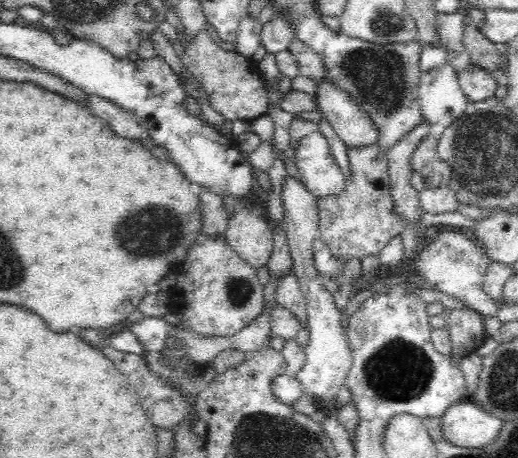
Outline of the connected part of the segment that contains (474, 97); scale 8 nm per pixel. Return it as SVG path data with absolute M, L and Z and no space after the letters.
M473 61L463 71L459 71L459 85L471 103L493 97L499 87L491 73L483 67L477 67Z

